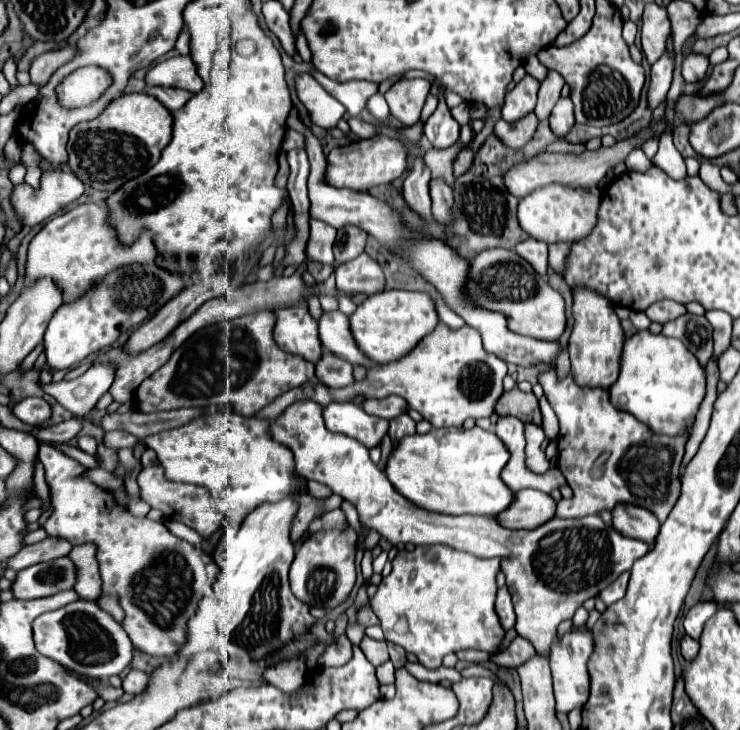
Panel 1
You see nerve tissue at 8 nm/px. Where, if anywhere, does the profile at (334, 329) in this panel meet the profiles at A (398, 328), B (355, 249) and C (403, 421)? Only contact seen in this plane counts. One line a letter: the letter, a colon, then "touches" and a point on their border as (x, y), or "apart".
A: touches (355, 343)
B: apart
C: apart

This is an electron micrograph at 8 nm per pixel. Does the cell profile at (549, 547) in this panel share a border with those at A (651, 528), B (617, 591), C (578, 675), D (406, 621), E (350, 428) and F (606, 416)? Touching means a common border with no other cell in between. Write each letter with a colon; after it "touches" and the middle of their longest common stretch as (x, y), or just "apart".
A: touches (630, 537)
B: touches (612, 581)
C: touches (551, 646)
D: touches (465, 552)
E: touches (342, 434)
F: touches (575, 518)

